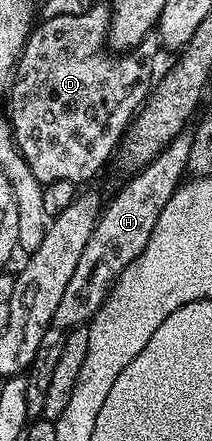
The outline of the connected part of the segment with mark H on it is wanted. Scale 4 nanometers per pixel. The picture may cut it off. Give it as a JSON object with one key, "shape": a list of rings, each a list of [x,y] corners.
{"shape":[[[184,132],[177,138],[171,139],[161,154],[151,160],[146,167],[138,169],[132,175],[134,177],[114,196],[108,206],[106,203],[102,209],[95,223],[94,232],[81,252],[76,269],[73,270],[73,276],[65,286],[60,305],[53,312],[53,318],[45,330],[41,346],[38,347],[37,357],[28,371],[26,412],[30,419],[38,419],[43,413],[45,394],[48,392],[50,379],[53,378],[53,371],[61,351],[65,348],[68,335],[74,329],[84,327],[95,316],[107,299],[116,277],[123,272],[125,266],[140,256],[141,250],[148,244],[161,210],[168,204],[169,198],[186,175],[191,149],[190,133]]]}

